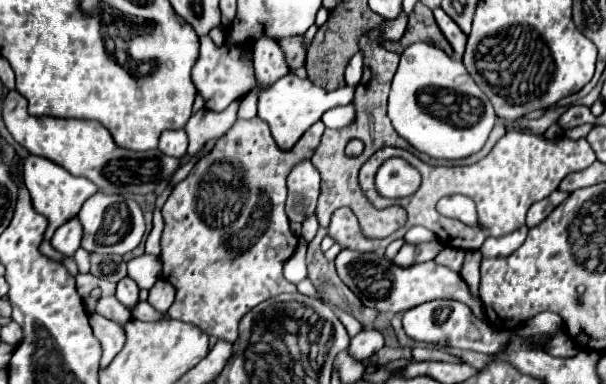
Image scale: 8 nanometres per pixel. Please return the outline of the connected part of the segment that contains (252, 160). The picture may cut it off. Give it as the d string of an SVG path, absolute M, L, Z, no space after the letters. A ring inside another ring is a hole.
M257 116L251 120L237 120L233 128L217 140L215 148L193 166L189 176L173 188L161 210L165 218L165 230L161 236L163 278L177 290L175 302L167 310L171 318L191 322L209 336L235 342L237 324L247 310L277 294L297 292L295 284L287 282L283 276L283 264L297 248L297 236L289 230L285 214L285 178L299 160L311 158L323 130L325 124L321 120L315 122L289 152L281 152L267 122Z

